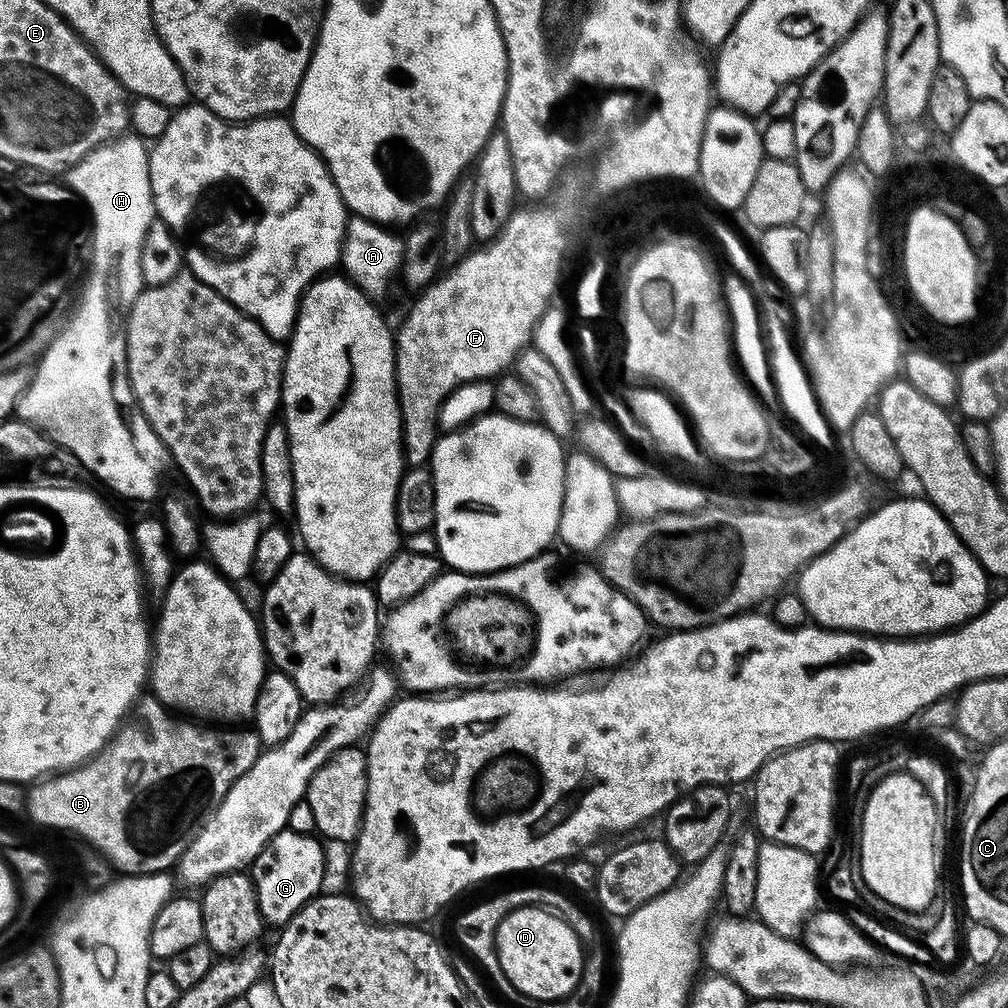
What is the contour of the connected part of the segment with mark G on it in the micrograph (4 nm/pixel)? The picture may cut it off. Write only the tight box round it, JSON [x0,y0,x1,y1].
[250,830,324,926]

